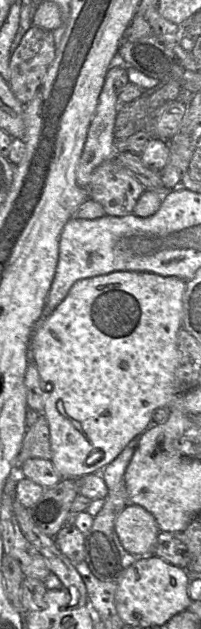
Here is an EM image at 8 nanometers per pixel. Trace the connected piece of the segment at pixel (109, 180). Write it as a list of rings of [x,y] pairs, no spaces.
[[[107,161],[92,173],[87,186],[90,199],[101,204],[106,215],[133,215],[134,207],[146,188],[116,161]]]

